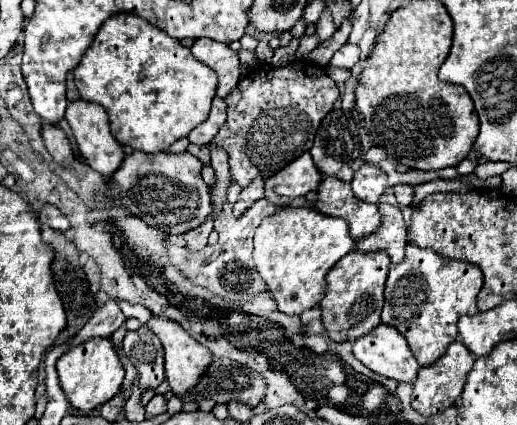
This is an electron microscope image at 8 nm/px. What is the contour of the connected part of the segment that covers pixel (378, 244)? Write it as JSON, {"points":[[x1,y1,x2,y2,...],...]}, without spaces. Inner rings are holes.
{"points":[[378,204,382,224,380,228,366,238,364,242,370,244,368,250,386,250,394,264,404,260,404,246,406,246,406,222,402,212,394,204]]}

